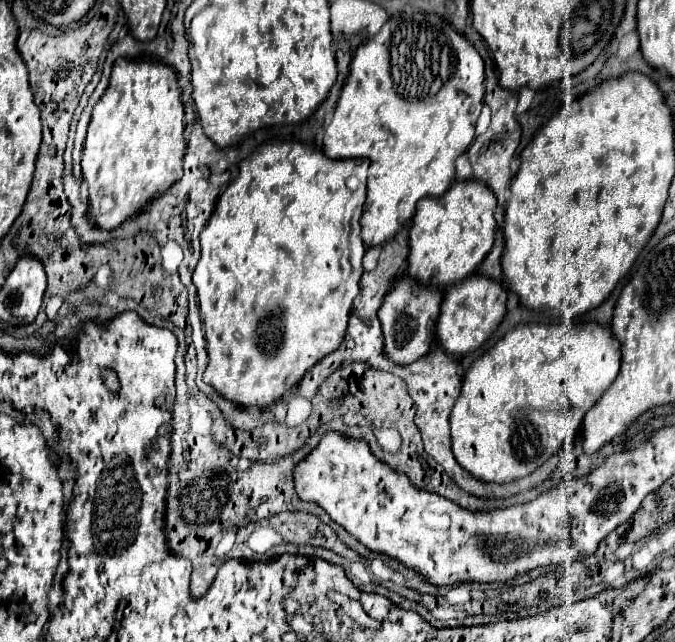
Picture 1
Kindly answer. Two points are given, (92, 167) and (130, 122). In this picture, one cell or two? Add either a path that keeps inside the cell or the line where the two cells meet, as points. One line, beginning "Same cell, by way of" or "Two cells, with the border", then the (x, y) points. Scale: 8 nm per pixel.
Same cell, by way of (108, 153)

